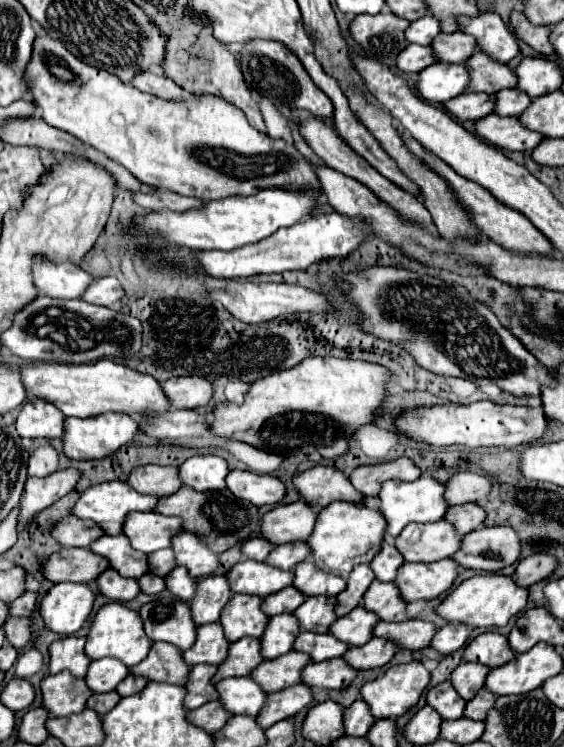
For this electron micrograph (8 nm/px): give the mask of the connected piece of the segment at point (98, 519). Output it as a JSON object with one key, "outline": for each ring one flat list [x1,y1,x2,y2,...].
{"outline":[[114,480,114,482,104,482,104,484,96,484,96,486,86,488,82,492,82,496,78,498,78,502,74,504,74,508,70,510,70,514,78,516,82,520,92,520,94,524,100,524,104,534,116,536,116,534,122,534,122,522,124,522,128,512,154,510,156,502,158,502,156,496,144,496,144,494,136,492,134,488,130,488,128,484,124,484,120,480]]}

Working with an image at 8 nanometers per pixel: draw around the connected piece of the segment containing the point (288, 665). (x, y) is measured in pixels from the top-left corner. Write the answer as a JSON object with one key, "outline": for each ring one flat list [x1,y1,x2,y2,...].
{"outline":[[290,650,286,656,278,656,274,660,264,660,262,664,258,664,258,668,254,668,254,676,250,678,262,684,262,690,270,694,298,684,300,672,306,664,310,664,310,656]]}

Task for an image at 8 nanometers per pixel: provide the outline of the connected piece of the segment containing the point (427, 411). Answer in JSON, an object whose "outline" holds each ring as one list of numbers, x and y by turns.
{"outline":[[474,402,468,406,460,404,446,404,446,406,430,406,430,408,416,408,404,412,396,418,398,428,418,442,426,442,432,446,502,446,502,448,516,448,522,444,538,442,544,432,548,430,548,418,538,408,528,406,498,406,494,402]]}

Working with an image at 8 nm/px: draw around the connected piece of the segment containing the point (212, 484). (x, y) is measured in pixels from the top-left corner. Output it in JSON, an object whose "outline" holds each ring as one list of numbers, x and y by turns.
{"outline":[[206,454,206,456,192,456,184,464,178,466,178,478,184,486,190,486,198,492,206,490,222,490,226,488,226,474,228,464,224,458]]}

